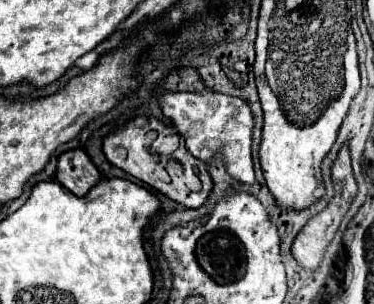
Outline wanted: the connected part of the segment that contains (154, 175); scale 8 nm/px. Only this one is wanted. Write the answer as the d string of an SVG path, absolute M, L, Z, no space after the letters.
M129 125L129 127L125 127L125 129L119 129L119 131L111 133L109 137L105 137L103 151L105 151L107 159L109 159L113 165L121 167L121 169L127 171L129 175L137 177L139 181L147 183L149 187L157 189L159 193L167 195L169 199L173 199L173 201L177 201L177 203L181 203L181 205L185 205L185 207L191 207L191 209L201 207L201 205L207 201L207 197L209 197L209 193L211 193L211 189L213 189L213 181L211 181L211 177L209 177L209 173L207 173L207 169L205 169L205 163L201 163L201 161L191 161L191 175L195 175L195 177L201 181L201 189L199 189L199 191L191 191L191 189L185 185L185 175L183 175L183 171L179 169L179 167L183 167L183 165L179 165L179 163L173 165L173 157L171 157L171 155L161 155L161 153L157 153L157 151L153 149L153 137L149 135L149 131L147 131L147 133L143 131L143 125Z

